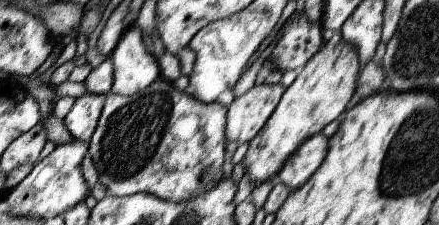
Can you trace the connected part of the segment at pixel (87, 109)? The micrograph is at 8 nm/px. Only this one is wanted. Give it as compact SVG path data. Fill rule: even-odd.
M85 92L63 119L75 140L88 141L97 127L107 94Z

